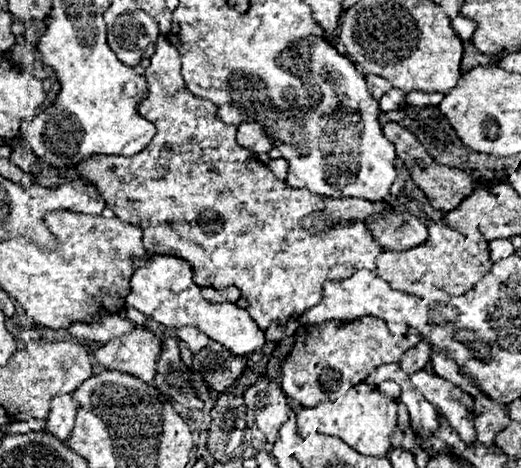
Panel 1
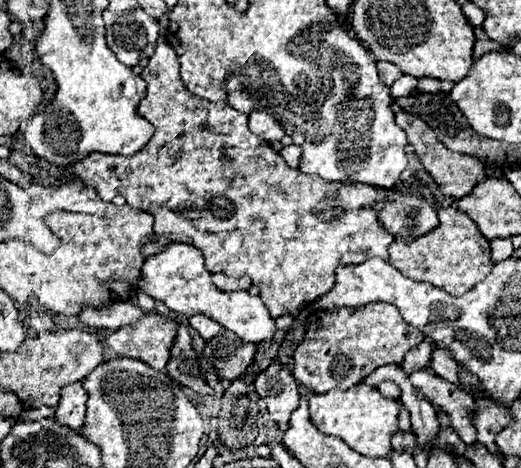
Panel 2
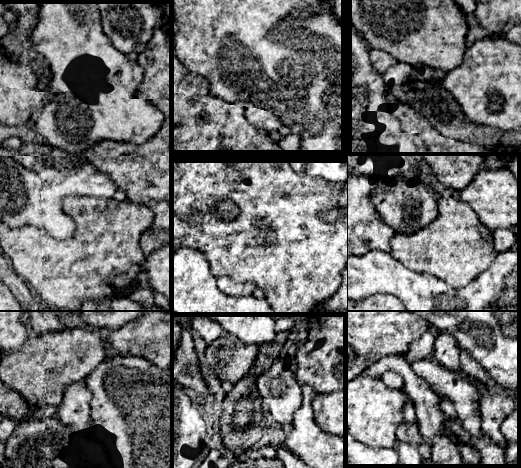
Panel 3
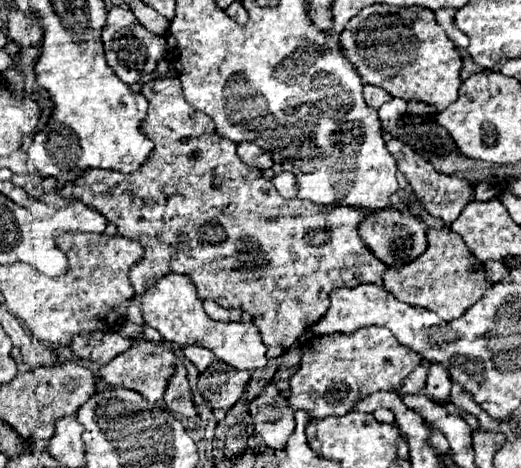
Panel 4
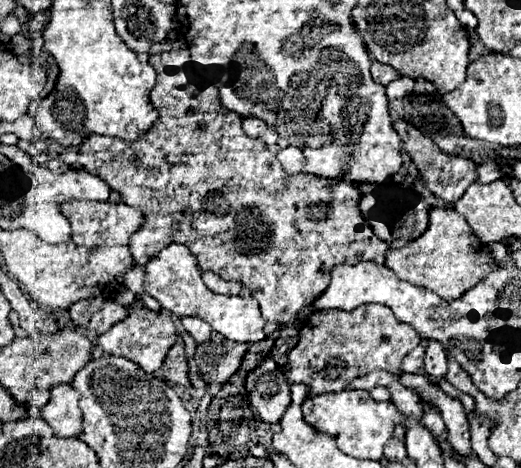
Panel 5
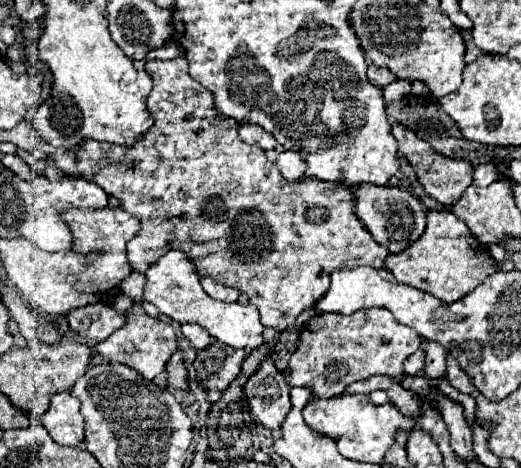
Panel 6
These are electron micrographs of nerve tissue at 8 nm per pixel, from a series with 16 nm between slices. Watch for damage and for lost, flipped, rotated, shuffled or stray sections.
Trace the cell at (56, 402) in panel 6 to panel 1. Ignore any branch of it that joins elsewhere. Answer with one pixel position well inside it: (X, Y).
(61, 422)

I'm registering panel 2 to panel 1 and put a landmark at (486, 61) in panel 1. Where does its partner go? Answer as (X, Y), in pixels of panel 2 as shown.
(498, 48)

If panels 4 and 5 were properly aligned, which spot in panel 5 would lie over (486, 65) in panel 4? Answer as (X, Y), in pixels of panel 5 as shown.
(495, 47)

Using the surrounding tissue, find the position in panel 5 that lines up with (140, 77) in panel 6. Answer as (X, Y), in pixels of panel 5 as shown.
(143, 70)

